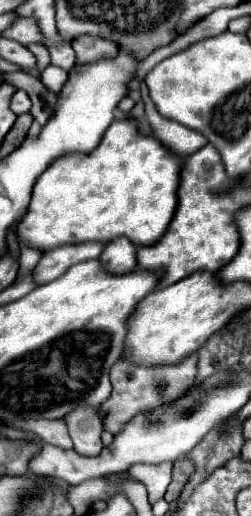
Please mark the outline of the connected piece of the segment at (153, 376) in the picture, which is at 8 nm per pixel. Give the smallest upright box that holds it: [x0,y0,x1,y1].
[101,353,197,435]

